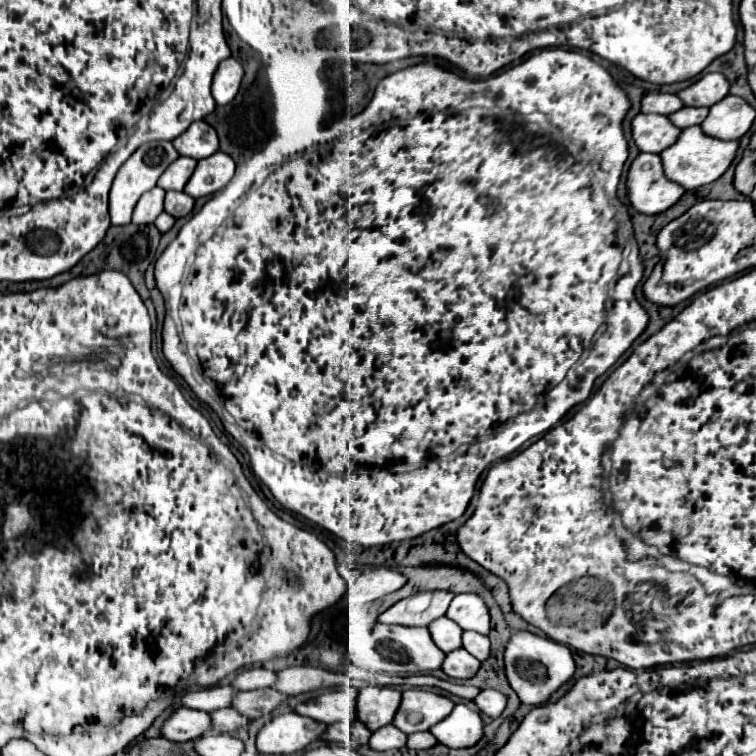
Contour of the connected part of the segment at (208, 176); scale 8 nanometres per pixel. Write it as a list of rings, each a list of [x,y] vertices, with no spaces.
[[[213,153],[213,157],[207,157],[197,163],[195,173],[185,185],[185,193],[191,195],[193,199],[213,195],[221,191],[233,177],[235,173],[235,163],[227,153]]]

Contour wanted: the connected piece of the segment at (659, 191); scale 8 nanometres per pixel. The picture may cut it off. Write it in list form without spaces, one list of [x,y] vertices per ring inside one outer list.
[[[639,153],[627,173],[627,197],[635,211],[657,215],[669,209],[685,193],[685,189],[669,181],[655,153]]]

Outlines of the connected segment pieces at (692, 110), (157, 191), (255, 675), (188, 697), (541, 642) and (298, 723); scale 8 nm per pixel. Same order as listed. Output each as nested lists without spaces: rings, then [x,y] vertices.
[[[681,107],[679,111],[675,111],[667,117],[673,125],[677,125],[679,129],[685,129],[691,125],[699,125],[707,117],[707,113],[709,113],[707,107]]]
[[[155,187],[155,189],[147,191],[147,193],[137,201],[131,223],[135,223],[135,225],[153,223],[155,217],[163,211],[163,197],[165,197],[165,191],[163,191],[161,187]]]
[[[243,669],[231,685],[239,691],[251,691],[251,689],[263,689],[271,687],[271,681],[275,681],[275,671],[267,669]]]
[[[231,685],[227,687],[205,687],[205,689],[189,689],[187,693],[181,695],[181,705],[189,707],[189,709],[197,709],[197,711],[215,711],[215,709],[223,709],[229,707],[231,697],[233,697],[235,689]]]
[[[515,631],[505,645],[505,675],[511,689],[517,693],[521,703],[541,705],[551,693],[555,693],[563,683],[567,683],[575,673],[575,661],[569,647],[555,643],[551,639],[533,635],[529,631]]]
[[[281,713],[267,721],[257,733],[257,751],[273,755],[291,755],[315,741],[327,725],[297,713]]]

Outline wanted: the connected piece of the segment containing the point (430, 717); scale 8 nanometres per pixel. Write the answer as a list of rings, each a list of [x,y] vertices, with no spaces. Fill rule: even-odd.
[[[405,689],[393,725],[407,735],[415,731],[429,731],[435,721],[441,721],[447,713],[451,713],[453,705],[455,703],[445,695],[425,689]]]

